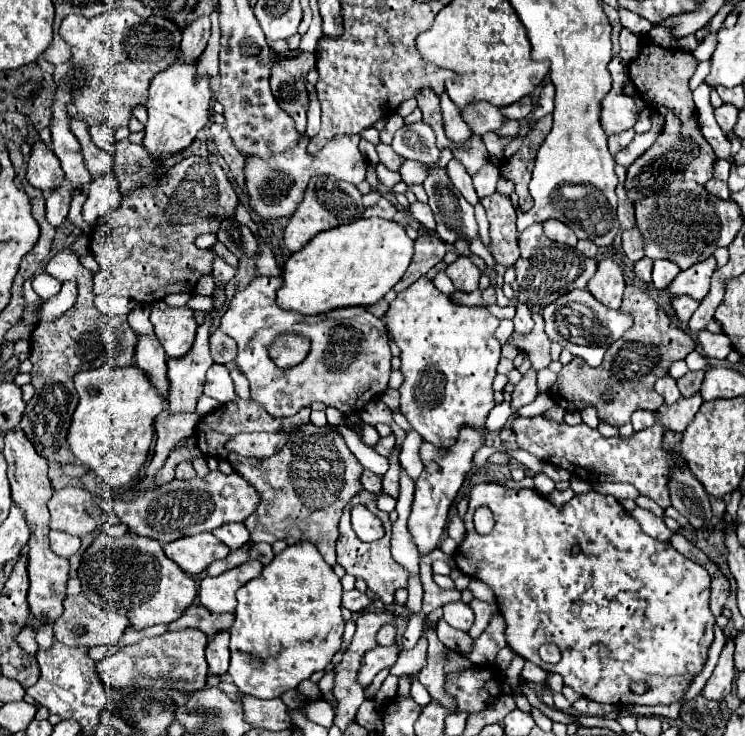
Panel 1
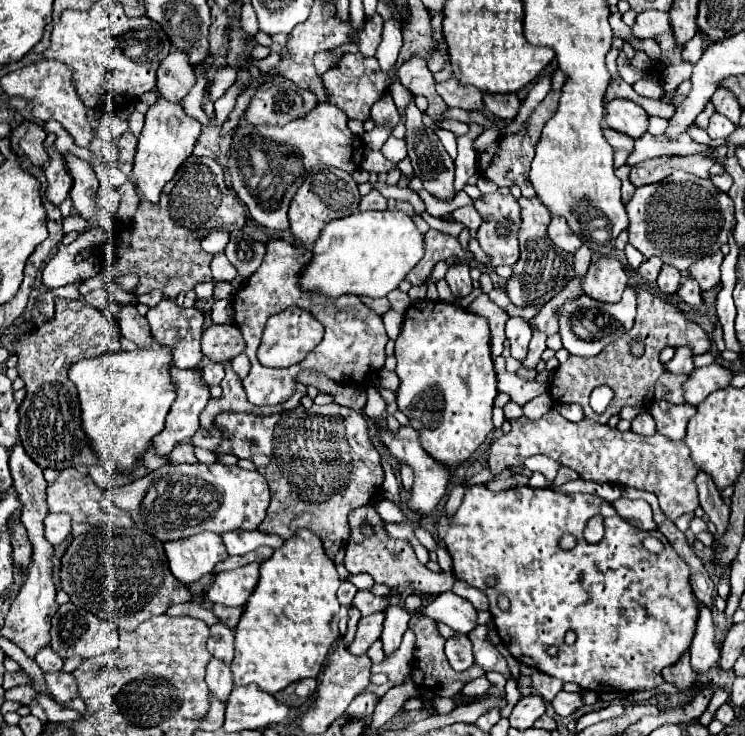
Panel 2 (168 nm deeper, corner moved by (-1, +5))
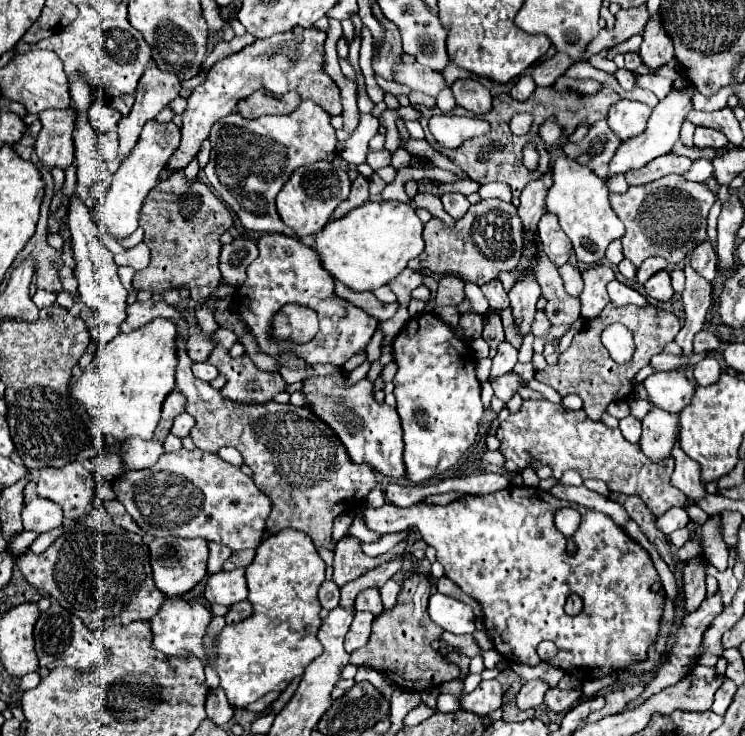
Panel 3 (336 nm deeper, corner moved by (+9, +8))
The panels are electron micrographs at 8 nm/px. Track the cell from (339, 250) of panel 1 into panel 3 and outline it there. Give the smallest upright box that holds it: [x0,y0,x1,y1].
[316,201,424,291]

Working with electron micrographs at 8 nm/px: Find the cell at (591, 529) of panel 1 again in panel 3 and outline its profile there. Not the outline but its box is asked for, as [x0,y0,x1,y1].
[358,485,664,681]

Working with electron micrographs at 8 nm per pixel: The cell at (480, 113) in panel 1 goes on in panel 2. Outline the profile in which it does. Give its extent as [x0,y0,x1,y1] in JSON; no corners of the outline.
[436,78,484,110]

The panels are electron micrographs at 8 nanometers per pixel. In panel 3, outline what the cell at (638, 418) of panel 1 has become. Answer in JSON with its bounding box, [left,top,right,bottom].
[620,415,642,443]

